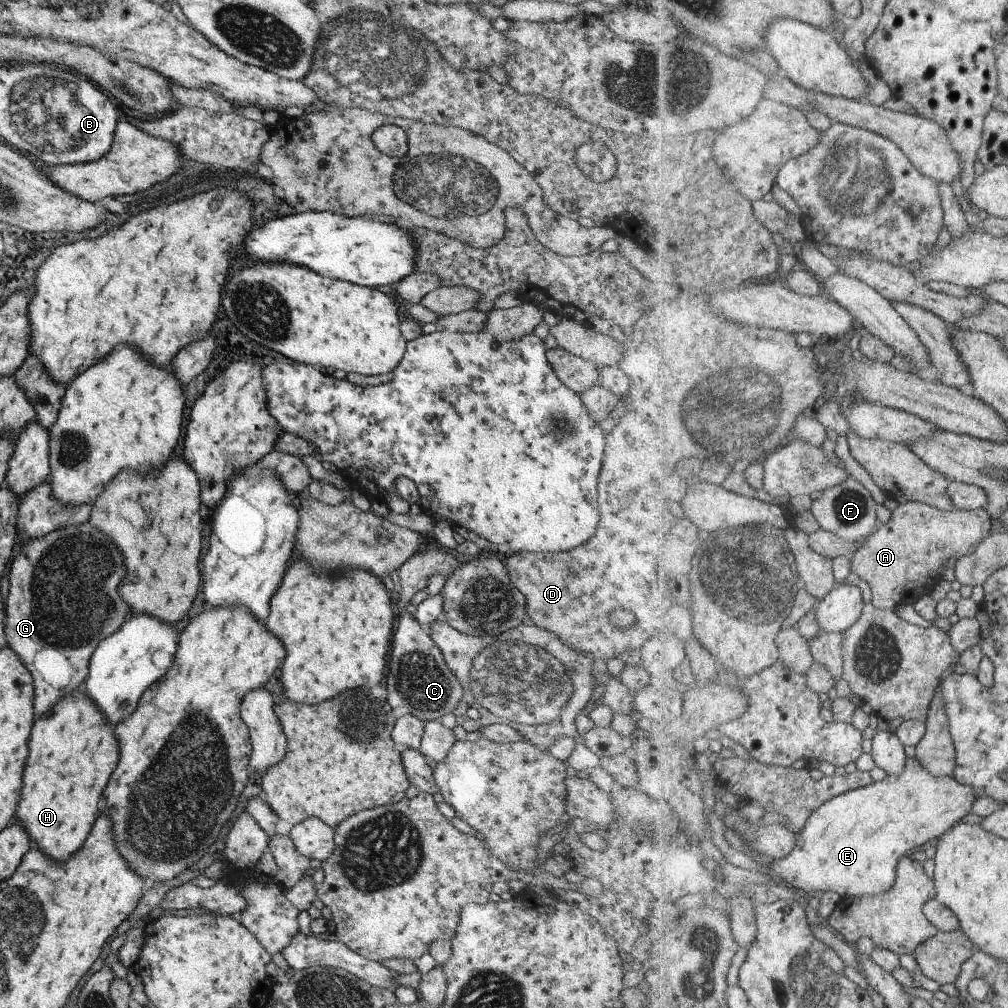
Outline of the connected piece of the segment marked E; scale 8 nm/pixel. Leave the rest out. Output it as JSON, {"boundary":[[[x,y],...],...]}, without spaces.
{"boundary":[[[916,757],[908,758],[907,768],[901,776],[895,776],[891,774],[885,778],[883,781],[875,781],[869,786],[863,788],[851,790],[843,795],[833,798],[831,801],[828,801],[826,804],[823,804],[820,808],[817,808],[801,832],[797,833],[797,842],[795,842],[795,848],[793,852],[787,857],[775,860],[768,860],[765,868],[768,870],[772,876],[776,875],[783,882],[790,884],[795,889],[801,889],[805,892],[835,892],[839,894],[842,899],[847,899],[851,897],[855,898],[865,898],[865,896],[877,896],[877,894],[885,894],[889,892],[893,886],[895,886],[897,878],[897,868],[899,862],[902,858],[905,857],[905,854],[909,854],[913,848],[917,846],[923,846],[927,844],[929,840],[937,838],[938,840],[945,835],[945,832],[948,832],[956,824],[957,820],[965,818],[967,814],[971,813],[972,804],[975,804],[975,790],[971,786],[965,786],[957,782],[954,777],[951,776],[933,776],[925,766],[921,766],[921,762],[917,760]]]}

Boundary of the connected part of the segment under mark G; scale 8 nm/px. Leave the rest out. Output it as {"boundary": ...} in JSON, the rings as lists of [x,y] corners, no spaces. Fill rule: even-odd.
{"boundary":[[[89,522],[61,527],[42,537],[30,538],[16,547],[13,556],[7,574],[9,585],[4,604],[4,633],[7,647],[14,650],[31,675],[36,719],[49,712],[58,698],[81,687],[97,643],[121,626],[129,606],[121,602],[115,586],[123,580],[125,566],[121,552],[113,546],[111,538],[101,534]]]}

